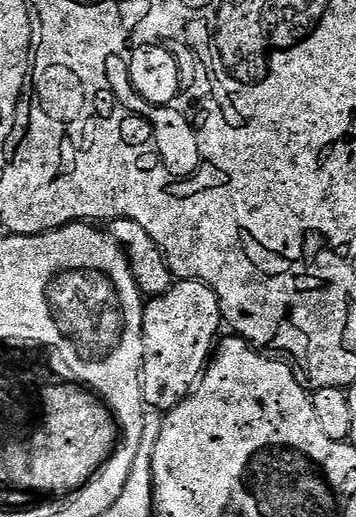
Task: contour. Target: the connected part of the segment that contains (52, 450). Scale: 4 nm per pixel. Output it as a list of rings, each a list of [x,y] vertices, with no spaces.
[[[70,383],[71,385],[51,385],[43,393],[43,413],[47,418],[43,421],[43,430],[35,437],[35,446],[31,449],[32,461],[29,462],[30,472],[33,474],[33,485],[39,489],[44,489],[45,492],[51,493],[47,495],[66,495],[68,493],[75,492],[76,489],[79,489],[85,484],[91,476],[93,476],[96,471],[105,464],[105,462],[111,458],[112,453],[115,452],[120,440],[121,440],[121,430],[119,427],[118,421],[115,419],[115,414],[112,413],[110,407],[107,406],[107,402],[99,396],[98,393],[92,391],[90,388],[84,387],[79,383]]]

